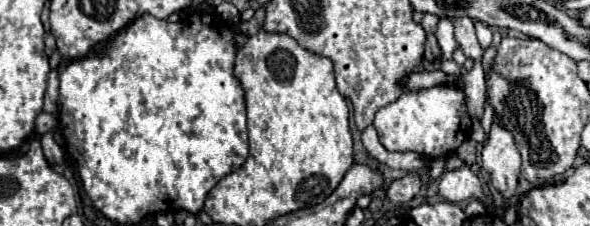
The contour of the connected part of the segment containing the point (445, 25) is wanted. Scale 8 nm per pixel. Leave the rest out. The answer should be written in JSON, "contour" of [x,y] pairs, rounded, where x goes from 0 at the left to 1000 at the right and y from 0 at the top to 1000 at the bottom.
{"contour":[[[744,80],[737,159],[741,159],[741,186],[744,186],[744,204],[747,204],[747,248],[744,248],[737,274],[764,265],[771,212],[778,212],[778,204],[775,204],[775,177],[771,177],[771,159],[768,159],[768,133],[771,133],[771,124],[768,124],[768,97],[764,97],[761,80]]]}

